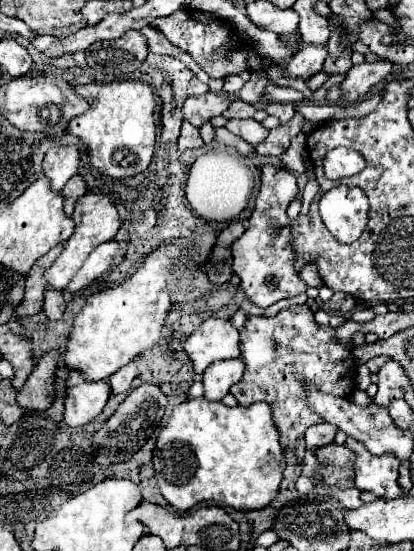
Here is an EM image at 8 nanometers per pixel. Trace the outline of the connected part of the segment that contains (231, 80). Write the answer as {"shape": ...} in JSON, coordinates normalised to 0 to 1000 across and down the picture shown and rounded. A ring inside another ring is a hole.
{"shape":[[[553,136],[541,143],[539,162],[553,169],[572,169],[592,152],[577,136]]]}

